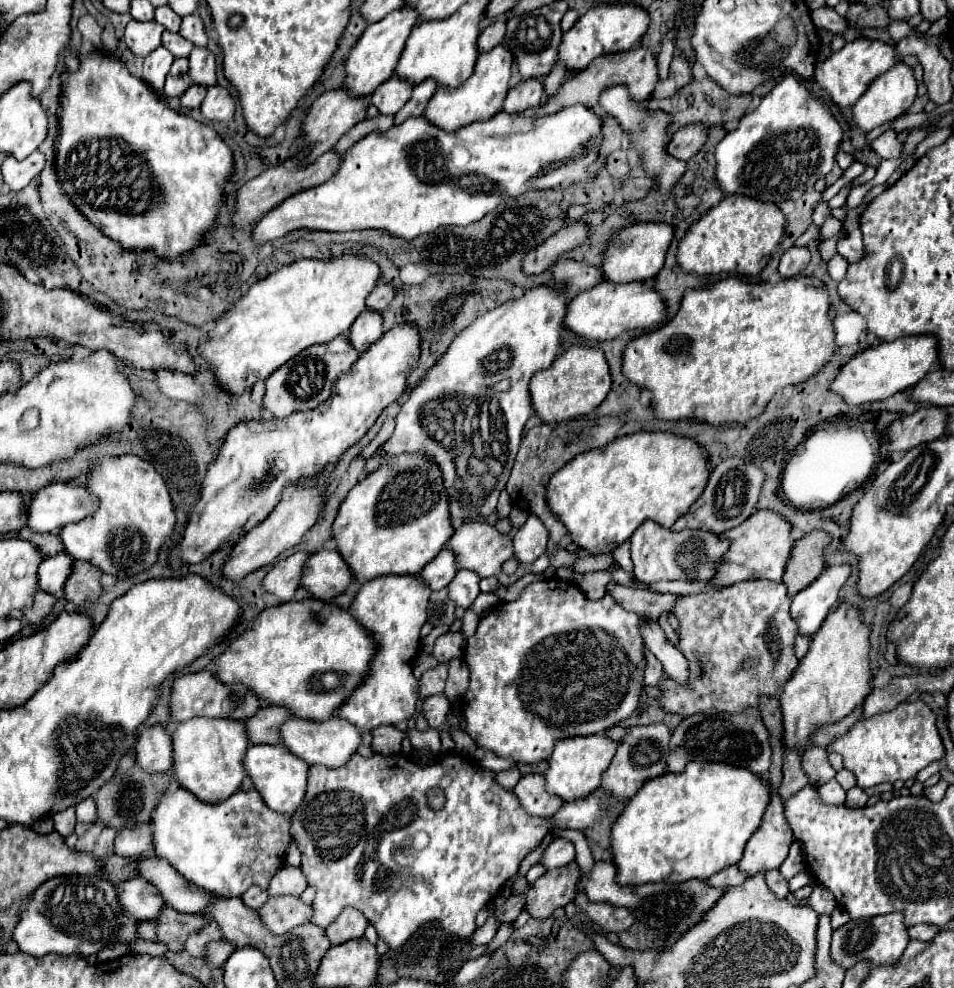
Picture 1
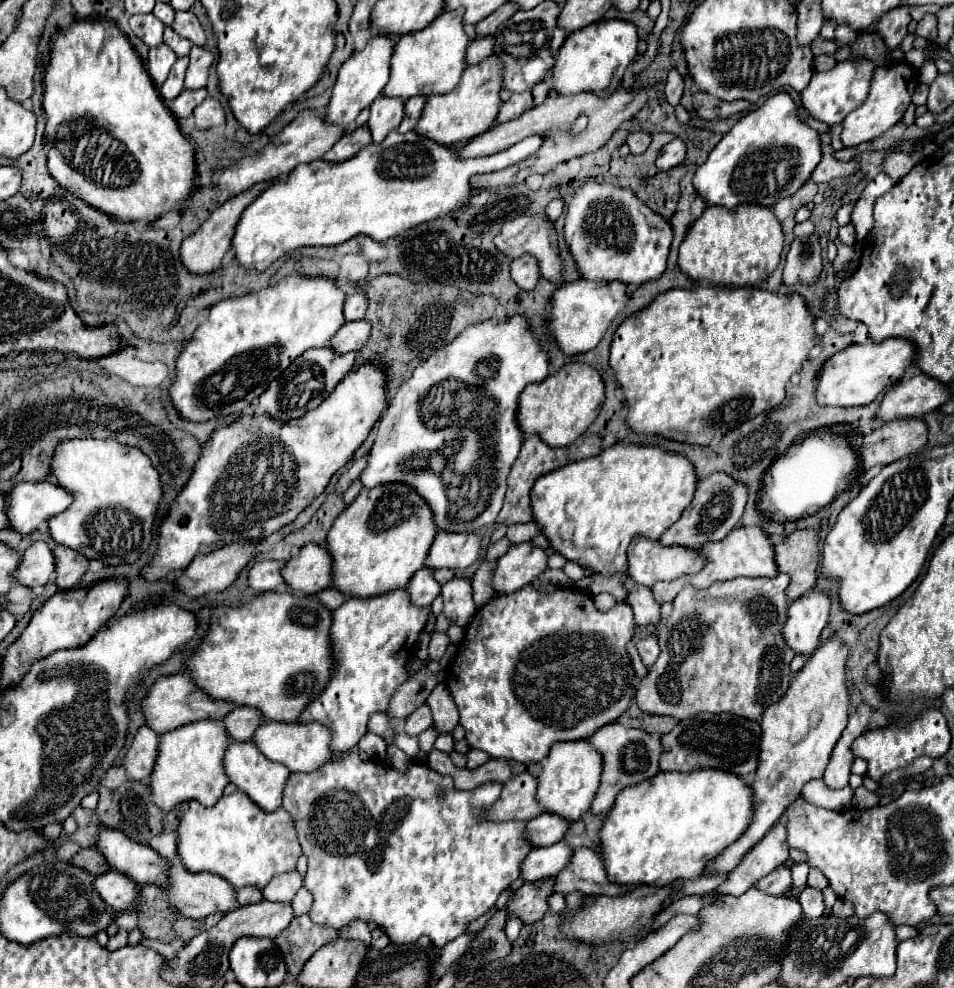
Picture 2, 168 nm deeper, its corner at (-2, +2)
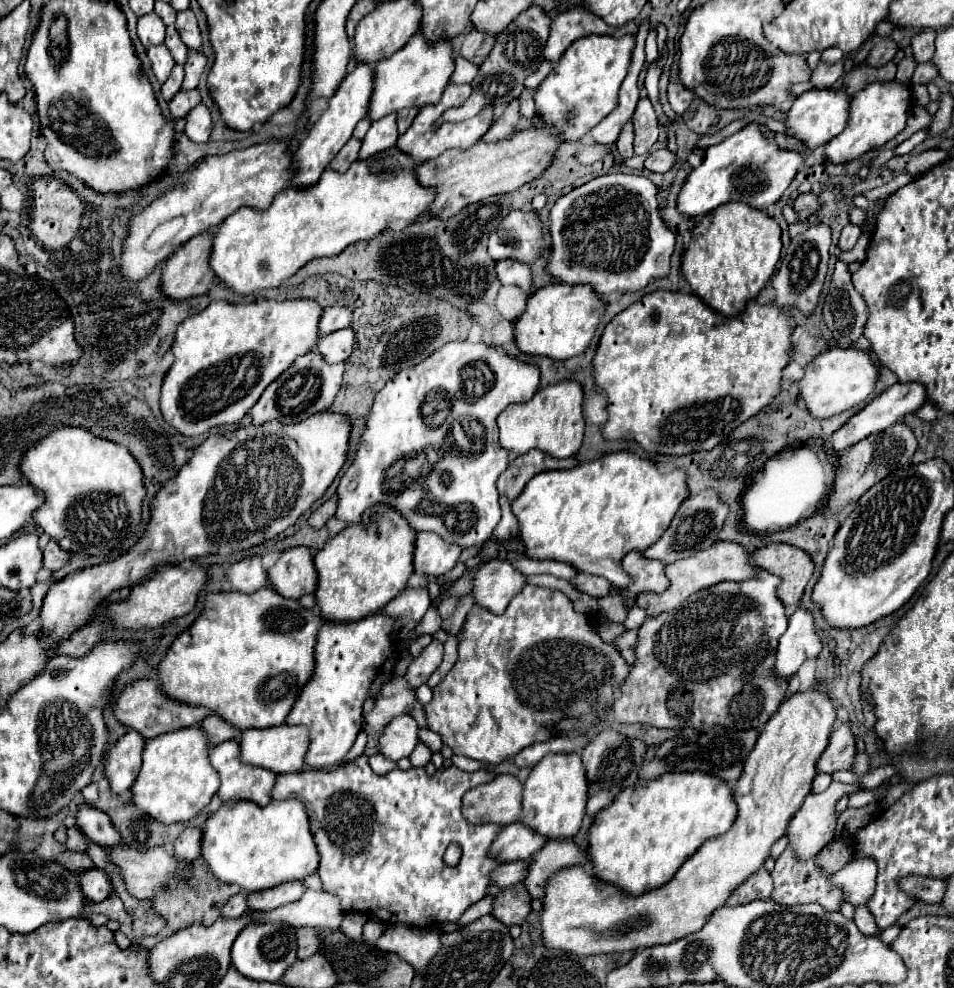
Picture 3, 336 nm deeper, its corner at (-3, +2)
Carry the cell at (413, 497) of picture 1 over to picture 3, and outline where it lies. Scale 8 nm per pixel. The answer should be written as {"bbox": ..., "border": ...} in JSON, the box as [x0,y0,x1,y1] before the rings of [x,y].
{"bbox":[314,507,416,623],"border":[[[374,507],[364,513],[362,525],[348,525],[334,539],[330,539],[320,553],[314,557],[314,567],[318,573],[316,583],[316,605],[320,609],[320,617],[332,623],[348,623],[356,619],[364,619],[368,615],[378,613],[388,601],[392,601],[404,587],[408,577],[414,573],[412,555],[414,555],[414,537],[416,531],[410,529],[406,519],[394,509]]]}

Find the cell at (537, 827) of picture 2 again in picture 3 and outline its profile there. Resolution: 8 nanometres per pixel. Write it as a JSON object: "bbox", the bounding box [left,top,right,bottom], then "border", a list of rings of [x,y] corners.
{"bbox":[490,823,546,863],"border":[[[510,823],[500,829],[498,837],[490,845],[490,857],[494,857],[500,863],[526,861],[536,851],[540,851],[544,843],[546,843],[546,837],[532,833],[532,829],[528,829],[526,825]]]}

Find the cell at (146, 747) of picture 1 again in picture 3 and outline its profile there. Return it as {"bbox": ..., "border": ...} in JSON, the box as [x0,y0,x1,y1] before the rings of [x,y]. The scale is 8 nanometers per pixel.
{"bbox":[104,729,144,793],"border":[[[130,729],[104,755],[104,775],[114,793],[124,793],[132,787],[142,763],[144,739]]]}

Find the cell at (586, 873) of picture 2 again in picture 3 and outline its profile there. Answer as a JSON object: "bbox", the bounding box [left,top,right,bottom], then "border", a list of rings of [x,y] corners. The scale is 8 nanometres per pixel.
{"bbox":[524,841,586,899],"border":[[[550,841],[544,843],[542,851],[534,853],[530,857],[528,873],[524,879],[524,885],[532,899],[542,899],[544,895],[544,883],[550,877],[550,873],[556,873],[568,865],[586,865],[586,855],[572,843],[572,841]]]}

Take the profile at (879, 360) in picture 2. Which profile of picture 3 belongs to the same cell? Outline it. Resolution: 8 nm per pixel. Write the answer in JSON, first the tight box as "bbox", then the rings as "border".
{"bbox":[798,347,878,419],"border":[[[834,347],[830,351],[824,351],[818,357],[814,357],[814,361],[810,361],[804,371],[806,373],[798,385],[800,387],[798,397],[806,403],[806,409],[816,419],[828,419],[850,407],[866,403],[878,379],[878,365],[870,359],[866,351],[860,351],[856,347],[850,349]]]}

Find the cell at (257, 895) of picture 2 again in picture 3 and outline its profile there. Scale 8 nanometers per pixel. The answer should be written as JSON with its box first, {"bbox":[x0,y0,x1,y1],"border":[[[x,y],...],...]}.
{"bbox":[222,893,248,919],"border":[[[238,893],[234,897],[230,897],[230,901],[226,901],[226,905],[222,907],[222,917],[224,919],[238,919],[242,917],[242,913],[248,909],[246,905],[246,895]]]}

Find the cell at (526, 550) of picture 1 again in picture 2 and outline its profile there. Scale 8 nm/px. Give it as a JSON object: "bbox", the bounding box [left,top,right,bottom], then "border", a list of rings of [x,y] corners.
{"bbox":[493,541,547,593],"border":[[[531,541],[511,545],[497,563],[493,589],[499,593],[513,593],[535,581],[543,571],[547,571],[547,553],[543,549],[533,547]]]}

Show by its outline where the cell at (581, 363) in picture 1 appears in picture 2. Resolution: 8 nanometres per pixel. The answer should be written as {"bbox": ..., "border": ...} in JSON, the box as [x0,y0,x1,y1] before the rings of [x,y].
{"bbox":[517,363,605,447],"border":[[[567,363],[539,385],[531,383],[523,389],[517,419],[525,437],[537,433],[551,447],[567,447],[595,421],[603,401],[605,385],[599,371],[587,363]]]}

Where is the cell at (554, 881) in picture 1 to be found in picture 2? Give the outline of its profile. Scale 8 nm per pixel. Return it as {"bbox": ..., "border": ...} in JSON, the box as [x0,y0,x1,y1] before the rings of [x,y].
{"bbox":[507,879,555,923],"border":[[[541,879],[533,883],[525,883],[515,891],[511,901],[507,903],[509,917],[519,917],[523,923],[537,923],[549,911],[549,897],[553,895],[555,879]]]}

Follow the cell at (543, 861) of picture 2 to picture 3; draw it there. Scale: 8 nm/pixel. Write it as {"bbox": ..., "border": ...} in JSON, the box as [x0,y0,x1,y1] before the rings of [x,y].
{"bbox":[490,861,528,887],"border":[[[512,861],[512,863],[500,863],[498,869],[492,873],[490,883],[498,885],[498,887],[510,887],[522,881],[522,877],[526,877],[526,863],[528,861]]]}

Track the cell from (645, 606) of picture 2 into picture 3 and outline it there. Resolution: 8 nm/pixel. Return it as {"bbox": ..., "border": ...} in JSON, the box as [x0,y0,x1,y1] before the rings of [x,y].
{"bbox":[512,451,688,587],"border":[[[630,451],[610,453],[602,459],[582,463],[566,471],[546,471],[532,477],[518,499],[512,503],[512,513],[520,525],[520,539],[530,559],[554,559],[572,565],[580,573],[602,575],[614,587],[626,587],[630,577],[624,573],[620,561],[630,551],[644,551],[656,543],[672,523],[678,507],[688,497],[686,477],[680,469],[660,471],[656,463],[640,459]]]}

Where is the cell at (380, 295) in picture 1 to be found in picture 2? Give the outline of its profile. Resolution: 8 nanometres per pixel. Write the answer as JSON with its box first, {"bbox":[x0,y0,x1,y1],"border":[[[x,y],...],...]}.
{"bbox":[345,291,369,321],"border":[[[357,291],[353,295],[347,297],[345,301],[345,321],[357,321],[357,319],[365,319],[365,313],[367,313],[367,307],[369,307],[369,301],[367,297]]]}

